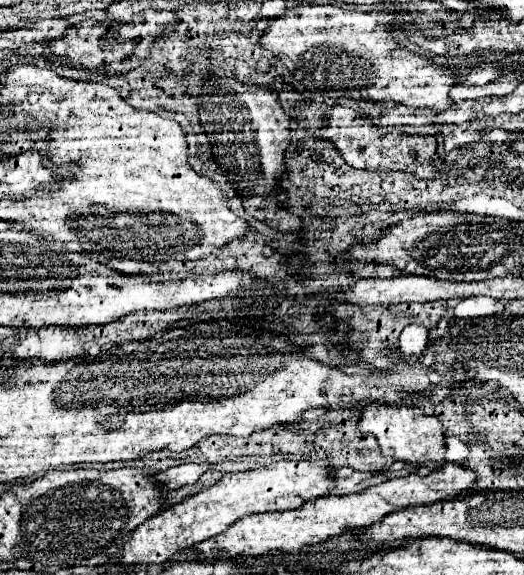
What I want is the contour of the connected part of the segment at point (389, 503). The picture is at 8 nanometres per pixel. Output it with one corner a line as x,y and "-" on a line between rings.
447,463
447,465
443,465
443,469
433,471
429,475
413,473
407,477
391,479
381,485
369,487
361,493
321,497
317,501
308,501
295,510
245,515
230,525
229,529
225,529
223,533
219,533
203,543
197,543
195,551
203,553
203,555
211,555
215,551
225,551
231,557
237,557
237,555
259,557
259,555
265,555
267,551
277,551
277,549
283,549
287,553
299,553
303,545
323,543
327,539
343,535
345,531
369,527
377,521
381,521
385,515
405,509
409,505
431,505
441,499
453,499
461,491
471,487
475,479
477,477
471,469
465,469
457,463

